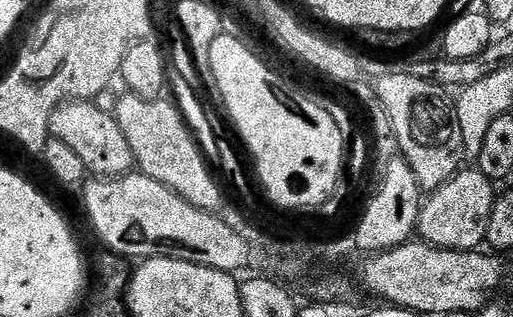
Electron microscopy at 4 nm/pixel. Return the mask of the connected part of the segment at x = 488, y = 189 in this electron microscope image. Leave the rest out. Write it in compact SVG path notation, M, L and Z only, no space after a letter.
M477 169L460 170L445 185L426 196L419 208L417 235L422 242L445 250L474 251L482 248L491 228L491 218L495 212L497 194L496 184Z

